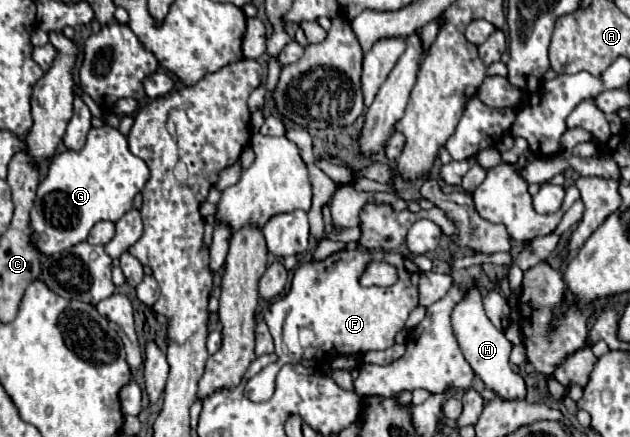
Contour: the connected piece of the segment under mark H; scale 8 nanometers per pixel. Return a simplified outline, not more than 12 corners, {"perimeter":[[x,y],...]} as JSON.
{"perimeter":[[476,281],[452,311],[474,373],[504,401],[526,397],[512,343],[486,317]]}

